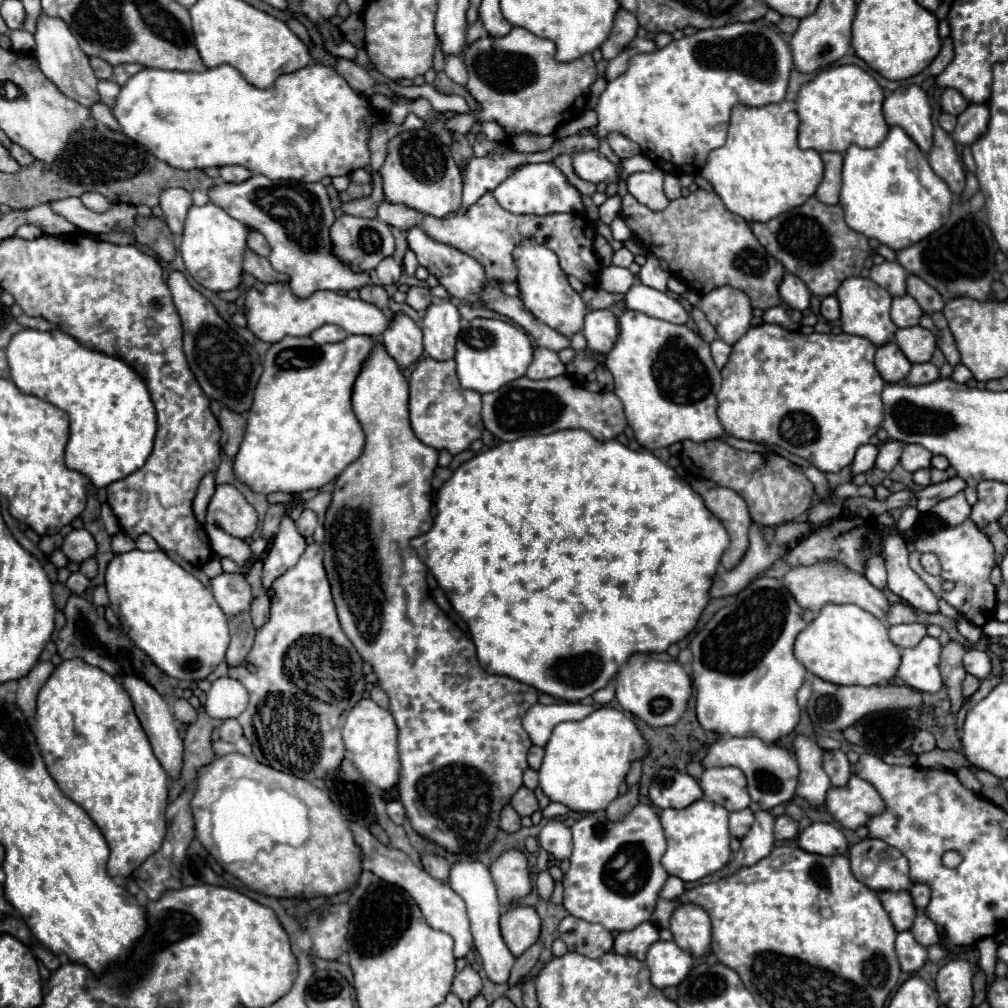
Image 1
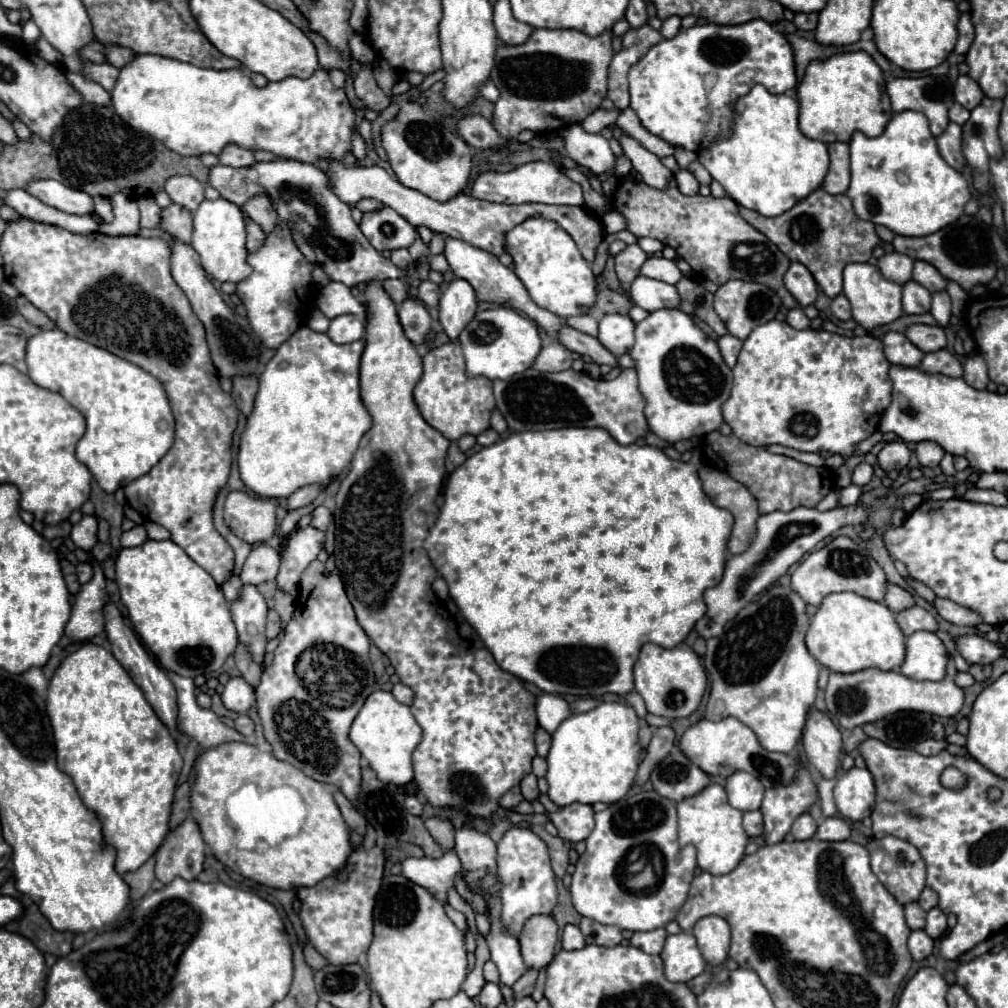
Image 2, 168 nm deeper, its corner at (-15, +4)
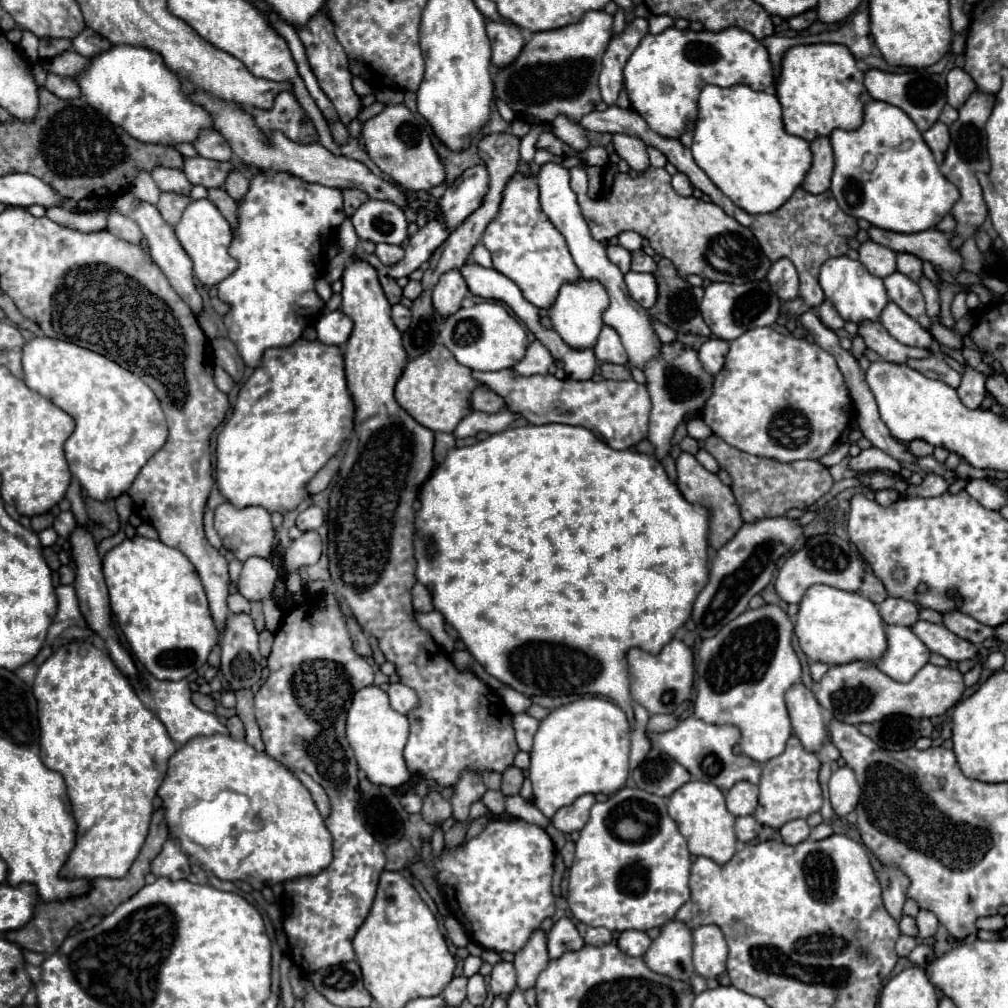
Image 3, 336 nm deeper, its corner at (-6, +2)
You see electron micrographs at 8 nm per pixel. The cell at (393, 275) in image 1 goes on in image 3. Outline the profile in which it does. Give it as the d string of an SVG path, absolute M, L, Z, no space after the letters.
M380 243L380 245L376 245L376 255L384 265L394 265L404 257L404 249L398 247L398 245Z

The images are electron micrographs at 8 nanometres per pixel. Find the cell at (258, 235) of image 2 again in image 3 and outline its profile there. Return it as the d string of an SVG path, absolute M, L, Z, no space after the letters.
M210 189L208 191L208 199L220 209L220 213L224 215L224 219L230 223L232 229L238 227L238 203L224 191L224 189Z

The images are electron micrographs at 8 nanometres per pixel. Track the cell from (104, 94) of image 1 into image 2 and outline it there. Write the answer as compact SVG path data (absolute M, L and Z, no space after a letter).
M85 61L83 63L83 75L93 79L93 81L97 81L107 91L111 91L111 87L115 85L115 79L119 75L119 69L111 67L109 63L91 63L91 61Z

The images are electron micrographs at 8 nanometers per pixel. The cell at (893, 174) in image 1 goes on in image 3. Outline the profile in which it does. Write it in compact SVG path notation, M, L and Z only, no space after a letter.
M870 101L864 107L862 127L856 131L834 129L830 143L836 161L830 187L834 199L844 213L866 219L874 227L920 233L936 227L960 199L958 187L940 173L914 121L894 105Z

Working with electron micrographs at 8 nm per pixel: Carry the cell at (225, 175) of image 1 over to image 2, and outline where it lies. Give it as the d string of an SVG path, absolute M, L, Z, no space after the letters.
M229 143L217 157L221 165L229 165L229 167L249 167L251 163L255 163L255 157L251 155L251 151L235 143Z

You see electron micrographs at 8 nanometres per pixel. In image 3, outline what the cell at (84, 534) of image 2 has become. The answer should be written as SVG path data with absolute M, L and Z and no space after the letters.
M72 511L60 513L60 515L56 517L56 521L54 521L54 529L56 529L56 533L58 533L60 537L70 537L70 533L72 533L76 527L78 527L78 523L76 523Z

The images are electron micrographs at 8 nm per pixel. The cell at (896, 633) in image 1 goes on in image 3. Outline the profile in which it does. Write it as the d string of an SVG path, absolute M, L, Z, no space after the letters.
M888 597L878 605L880 615L884 623L888 625L902 625L902 627L912 627L918 623L918 607L906 599L900 597Z

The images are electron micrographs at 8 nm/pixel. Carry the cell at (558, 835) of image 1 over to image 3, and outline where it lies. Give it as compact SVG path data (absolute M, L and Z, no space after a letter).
M594 795L578 797L578 801L574 801L572 805L566 805L556 811L556 815L550 819L552 825L562 833L580 831L590 817L590 807L594 805L594 801Z

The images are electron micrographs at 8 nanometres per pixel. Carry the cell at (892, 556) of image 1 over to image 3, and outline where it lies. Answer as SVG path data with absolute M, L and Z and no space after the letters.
M954 609L950 613L944 613L942 615L942 625L948 627L958 637L972 641L974 645L980 645L984 639L988 639L988 637L994 635L994 627L982 625L976 619L972 619L970 615L964 615L958 609Z

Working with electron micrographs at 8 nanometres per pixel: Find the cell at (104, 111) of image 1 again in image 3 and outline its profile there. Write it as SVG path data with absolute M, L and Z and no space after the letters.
M48 73L48 79L46 79L46 89L52 91L56 97L62 97L62 99L70 99L70 97L80 97L80 85L76 79L72 77L60 77L56 73Z

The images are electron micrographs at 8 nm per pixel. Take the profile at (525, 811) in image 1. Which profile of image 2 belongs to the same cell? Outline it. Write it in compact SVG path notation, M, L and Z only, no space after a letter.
M529 773L529 775L525 775L525 777L521 779L521 793L523 793L523 797L525 797L527 801L533 801L533 799L539 797L537 777L535 777L533 773Z

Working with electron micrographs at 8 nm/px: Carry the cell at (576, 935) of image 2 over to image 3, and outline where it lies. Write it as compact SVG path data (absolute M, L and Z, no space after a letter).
M568 917L558 919L548 933L550 959L556 959L566 951L578 951L578 949L582 949L582 945L584 945L584 941Z

